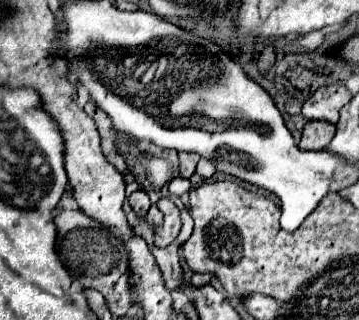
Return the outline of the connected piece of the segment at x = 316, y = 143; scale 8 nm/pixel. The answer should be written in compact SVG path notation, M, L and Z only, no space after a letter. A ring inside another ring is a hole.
M309 121L303 127L303 137L299 141L299 149L307 149L307 151L325 149L331 143L333 135L335 135L335 125L331 125L327 121Z

